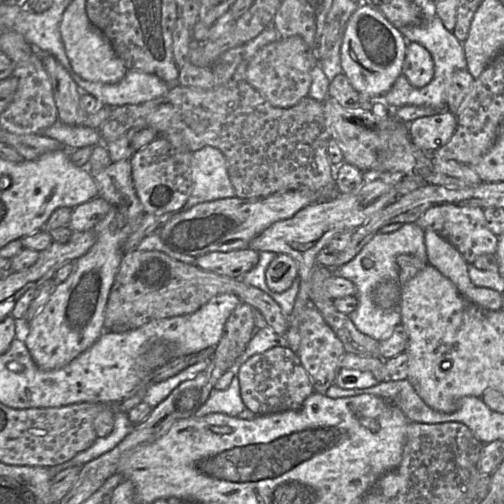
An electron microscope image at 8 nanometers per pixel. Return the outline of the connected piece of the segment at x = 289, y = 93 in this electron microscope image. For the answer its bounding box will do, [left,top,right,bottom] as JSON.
[246,35,316,108]

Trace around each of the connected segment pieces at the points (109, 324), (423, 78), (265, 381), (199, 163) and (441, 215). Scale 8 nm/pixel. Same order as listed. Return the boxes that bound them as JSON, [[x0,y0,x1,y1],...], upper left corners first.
[[104,249,288,336],[402,42,434,88],[236,347,314,415],[181,146,235,211],[416,203,499,264]]

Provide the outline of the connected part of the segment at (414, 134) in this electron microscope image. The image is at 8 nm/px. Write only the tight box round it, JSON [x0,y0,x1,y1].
[408,110,457,151]

